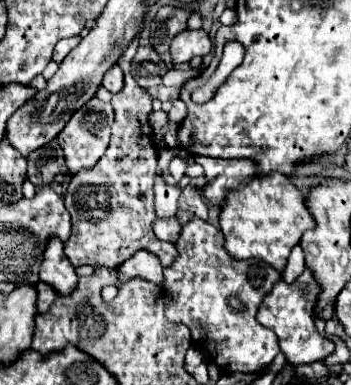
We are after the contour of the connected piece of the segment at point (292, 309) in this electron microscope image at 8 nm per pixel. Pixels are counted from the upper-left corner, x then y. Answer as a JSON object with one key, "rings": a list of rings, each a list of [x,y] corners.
{"rings":[[[305,267],[305,271],[297,277],[295,283],[285,283],[279,279],[271,293],[265,297],[265,301],[259,307],[257,321],[271,329],[279,337],[279,347],[285,353],[287,361],[291,365],[301,365],[301,363],[313,363],[313,361],[323,361],[329,353],[333,353],[335,345],[331,339],[325,339],[323,335],[317,333],[315,329],[315,305],[317,305],[317,295],[321,293],[321,285],[317,285],[311,269]]]}

